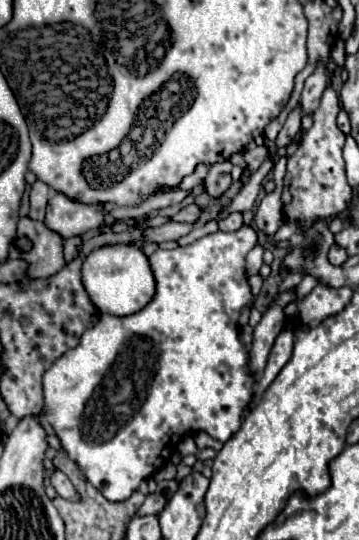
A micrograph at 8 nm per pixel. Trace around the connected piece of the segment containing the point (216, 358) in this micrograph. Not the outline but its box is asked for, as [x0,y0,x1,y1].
[43,226,257,502]

